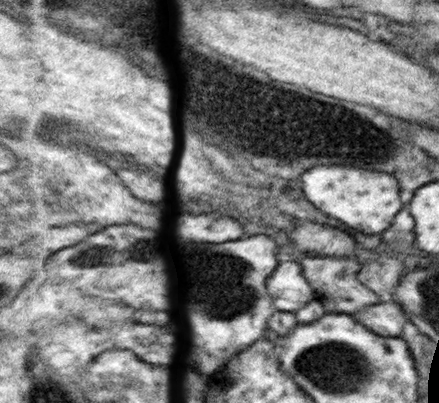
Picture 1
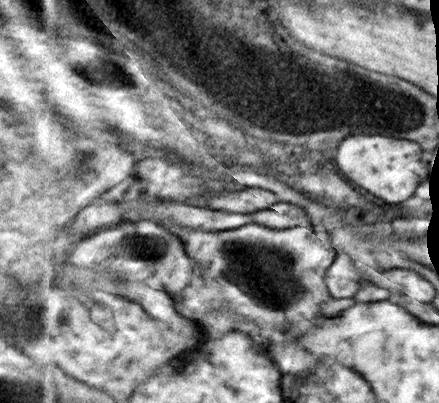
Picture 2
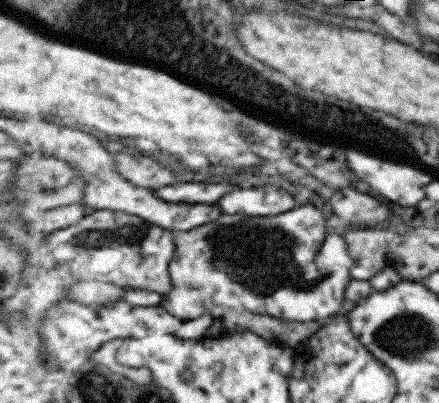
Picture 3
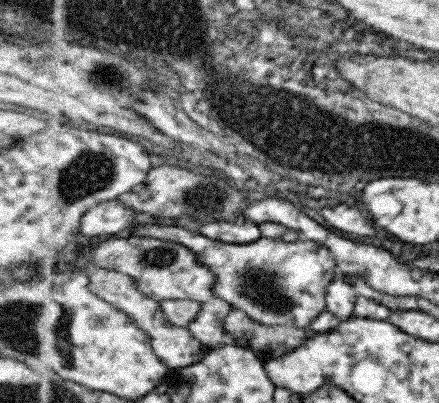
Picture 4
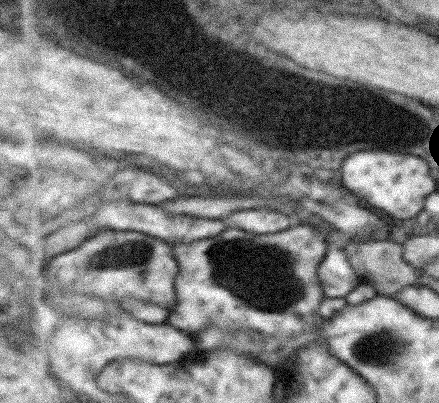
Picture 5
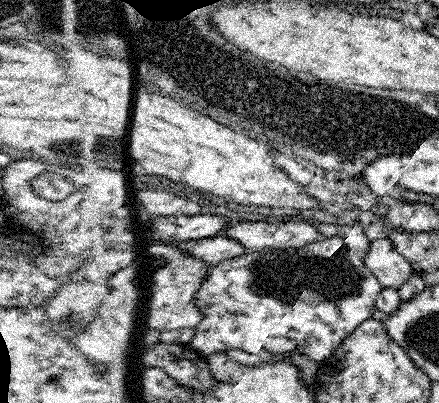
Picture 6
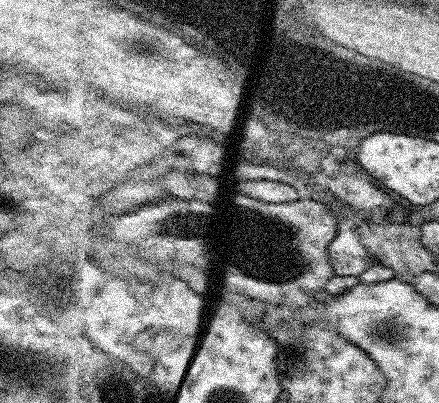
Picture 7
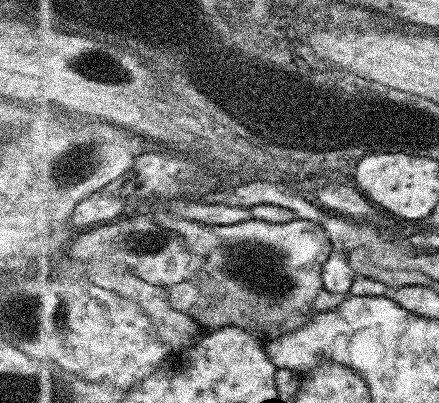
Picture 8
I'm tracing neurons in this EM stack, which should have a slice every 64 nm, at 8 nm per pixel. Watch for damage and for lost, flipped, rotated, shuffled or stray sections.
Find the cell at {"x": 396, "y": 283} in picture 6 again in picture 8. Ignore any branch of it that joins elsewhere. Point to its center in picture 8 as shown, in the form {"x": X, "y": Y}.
{"x": 338, "y": 276}

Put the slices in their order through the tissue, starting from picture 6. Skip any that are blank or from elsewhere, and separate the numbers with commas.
6, 1, 3, 5, 7, 2, 8, 4

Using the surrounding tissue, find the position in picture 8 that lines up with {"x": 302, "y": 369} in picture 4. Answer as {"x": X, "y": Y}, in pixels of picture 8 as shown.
{"x": 301, "y": 348}

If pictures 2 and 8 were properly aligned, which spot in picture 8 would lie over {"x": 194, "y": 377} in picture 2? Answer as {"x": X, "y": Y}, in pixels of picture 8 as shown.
{"x": 190, "y": 372}

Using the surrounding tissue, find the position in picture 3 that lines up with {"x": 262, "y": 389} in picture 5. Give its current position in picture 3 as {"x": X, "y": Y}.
{"x": 281, "y": 370}

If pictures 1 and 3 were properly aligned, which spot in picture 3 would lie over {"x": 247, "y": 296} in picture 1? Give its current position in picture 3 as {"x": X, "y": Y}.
{"x": 298, "y": 273}

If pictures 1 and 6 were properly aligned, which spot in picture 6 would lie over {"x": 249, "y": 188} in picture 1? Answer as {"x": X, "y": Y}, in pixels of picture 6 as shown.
{"x": 318, "y": 188}

